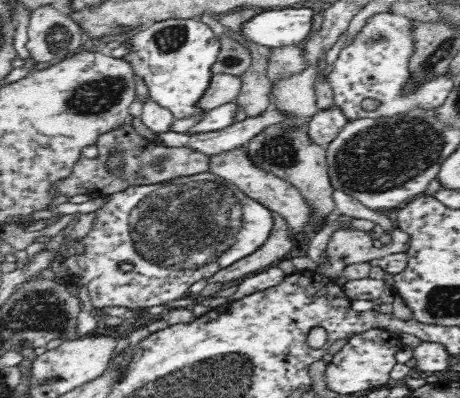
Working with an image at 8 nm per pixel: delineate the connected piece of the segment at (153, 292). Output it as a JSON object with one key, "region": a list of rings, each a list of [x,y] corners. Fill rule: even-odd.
{"region":[[[210,171],[202,172],[193,176],[177,177],[174,180],[168,180],[159,184],[152,185],[134,185],[128,184],[123,190],[118,193],[113,193],[103,203],[102,207],[96,209],[93,212],[93,222],[91,223],[88,233],[78,241],[82,245],[82,251],[80,253],[68,252],[68,257],[63,258],[66,264],[66,269],[70,278],[67,283],[72,283],[76,287],[84,287],[88,297],[90,297],[91,307],[128,307],[131,310],[148,309],[154,307],[154,305],[168,305],[172,301],[180,298],[185,298],[190,294],[188,288],[196,281],[200,279],[206,279],[206,277],[212,277],[216,272],[221,269],[227,268],[229,265],[235,264],[236,261],[248,257],[251,253],[254,253],[257,249],[262,247],[262,244],[270,237],[273,228],[273,213],[266,209],[260,202],[254,201],[252,198],[244,195],[231,181],[218,177],[212,174]],[[120,261],[132,261],[135,263],[135,269],[129,273],[123,273],[118,270],[118,263]]]}

